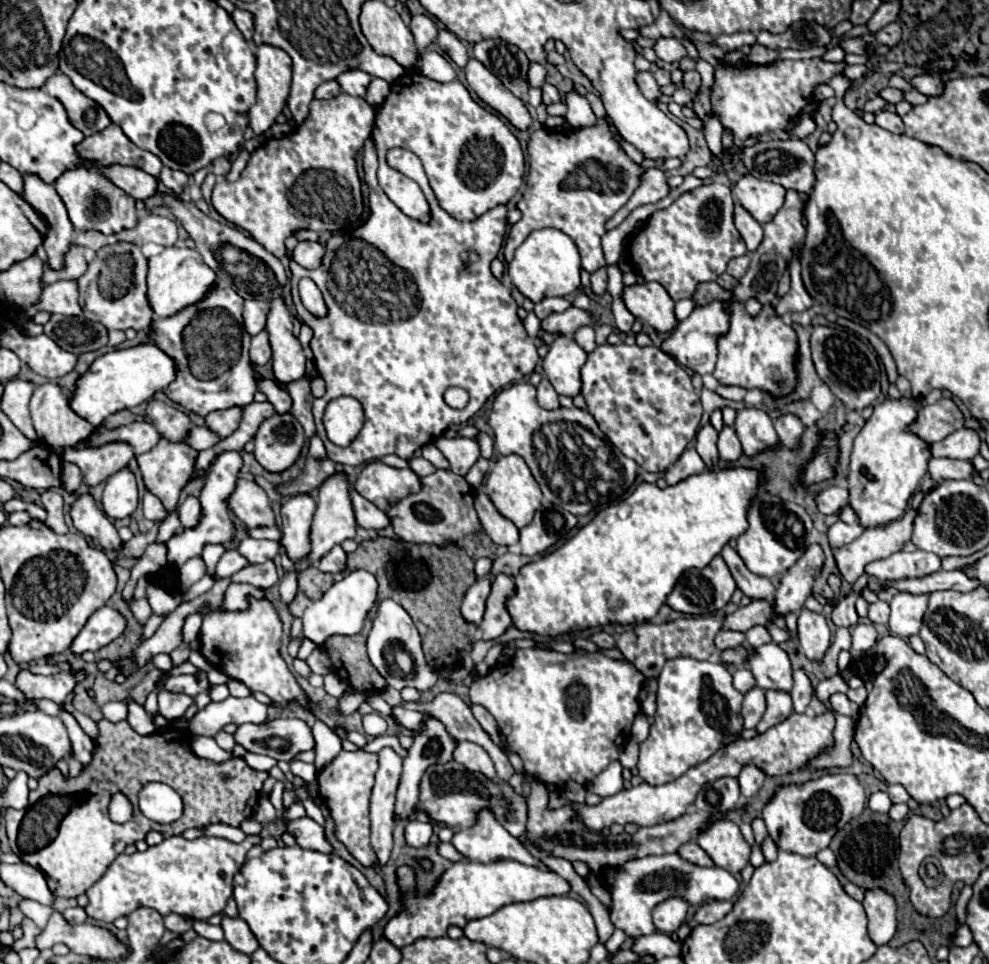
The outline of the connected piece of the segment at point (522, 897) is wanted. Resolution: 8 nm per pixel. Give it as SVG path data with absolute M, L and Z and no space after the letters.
M458 861L442 873L434 889L428 895L416 891L416 869L402 865L396 869L398 889L402 893L402 911L394 915L386 927L384 935L396 945L406 947L422 937L446 937L450 925L464 927L472 919L482 919L492 915L496 909L508 903L532 901L548 895L568 895L570 885L554 871L540 871L536 867L522 865L518 861L494 861L494 863L474 863Z

